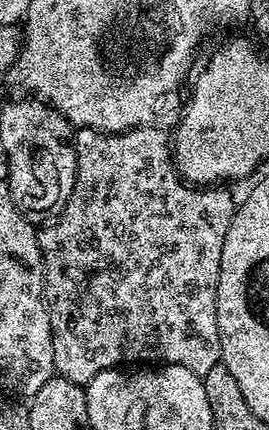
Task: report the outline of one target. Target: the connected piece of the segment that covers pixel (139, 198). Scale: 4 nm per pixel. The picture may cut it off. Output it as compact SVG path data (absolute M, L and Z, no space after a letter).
M137 126L120 134L106 134L103 130L79 129L74 136L74 147L78 157L78 171L70 199L61 207L58 219L51 226L38 230L38 243L46 269L44 297L50 311L54 368L57 377L72 380L86 387L96 375L123 364L138 364L141 358L155 358L155 363L183 366L194 374L204 375L222 360L222 345L216 320L216 292L220 280L220 252L224 252L224 236L228 236L228 224L236 209L236 198L218 184L199 188L183 180L178 172L172 153L172 138L163 127Z

